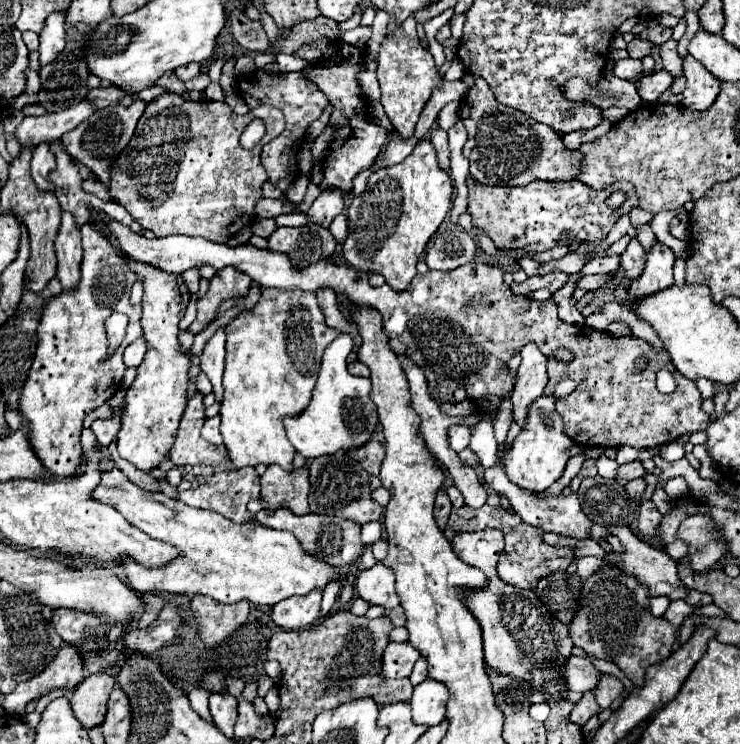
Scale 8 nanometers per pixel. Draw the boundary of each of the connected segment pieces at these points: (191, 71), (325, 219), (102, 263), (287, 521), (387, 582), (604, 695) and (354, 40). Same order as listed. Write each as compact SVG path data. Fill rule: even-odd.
M190 62L190 64L184 64L184 66L176 68L176 70L174 70L174 74L176 74L176 76L182 80L182 82L186 82L186 80L194 78L196 74L200 74L200 64L198 64L198 62Z
M330 188L324 190L308 210L308 216L320 224L320 226L330 226L330 222L344 210L344 192L340 188Z
M90 222L82 226L82 246L84 258L78 286L62 290L44 304L38 324L38 350L20 396L20 412L24 422L30 424L32 448L36 448L36 456L50 474L58 478L74 476L74 466L78 466L82 454L82 420L120 388L126 370L122 362L124 348L142 336L140 310L134 312L134 306L128 302L136 274L126 266L126 260L116 254L110 240ZM112 312L124 312L130 318L130 324L124 342L110 358L106 358L108 344L104 320Z
M276 508L276 510L260 510L256 514L256 522L270 526L274 530L288 530L292 532L302 548L310 554L316 556L318 560L330 564L330 566L348 566L348 564L356 564L358 558L362 556L362 542L360 542L360 526L350 522L350 520L342 520L336 516L318 516L318 514L304 514L298 516L294 512L290 512L288 508Z
M376 562L372 568L364 570L356 578L358 594L370 604L382 604L386 610L398 606L398 596L394 590L394 570Z
M602 674L596 688L594 688L594 696L596 696L596 702L600 704L600 708L608 708L616 698L618 694L622 692L622 682L610 674Z
M356 26L352 30L342 32L340 34L340 40L342 42L348 42L348 44L354 44L358 48L364 48L366 42L368 42L368 38L370 38L370 34L372 34L372 28L370 26Z

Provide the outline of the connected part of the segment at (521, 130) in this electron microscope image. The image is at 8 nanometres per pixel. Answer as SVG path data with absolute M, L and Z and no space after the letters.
M476 78L474 86L470 88L468 96L462 100L460 106L460 120L464 122L468 130L468 142L462 148L462 154L470 160L470 174L476 182L488 184L488 186L526 186L534 180L574 180L582 166L582 152L580 150L568 150L562 144L560 134L556 134L552 128L548 128L542 122L536 122L532 116L526 116L524 112L512 110L510 106L504 106L496 100L486 80Z

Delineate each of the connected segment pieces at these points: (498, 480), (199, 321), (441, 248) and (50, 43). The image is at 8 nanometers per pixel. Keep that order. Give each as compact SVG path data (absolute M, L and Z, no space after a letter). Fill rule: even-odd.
M508 448L504 452L498 454L498 464L492 466L492 468L484 468L482 470L482 476L484 476L484 482L488 484L488 488L492 488L496 494L502 494L510 500L512 508L518 512L518 516L522 516L522 520L526 520L528 524L534 524L536 528L544 528L546 532L558 532L558 534L568 534L568 536L576 536L576 538L588 538L588 532L590 532L590 518L582 512L580 508L580 502L578 502L578 496L576 492L572 494L558 494L558 496L542 496L542 494L534 494L530 490L522 490L518 488L516 484L512 484L504 472L504 456L506 456Z
M222 268L210 278L210 288L208 292L198 300L198 314L196 320L190 324L190 330L198 334L202 328L206 328L212 318L216 308L220 306L222 300L232 298L232 296L246 296L252 280L244 272L238 272L236 268Z
M444 224L430 240L426 250L426 264L430 270L454 270L474 262L478 254L478 240L454 224Z
M54 10L48 14L46 22L44 22L44 28L40 32L40 64L46 66L50 60L54 60L62 48L64 48L64 34L66 34L66 12L64 10Z

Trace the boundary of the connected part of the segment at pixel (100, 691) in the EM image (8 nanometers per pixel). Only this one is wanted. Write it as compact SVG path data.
M96 672L86 676L72 690L72 712L84 728L102 724L102 716L106 714L106 702L112 686L114 676L110 676L108 672Z

